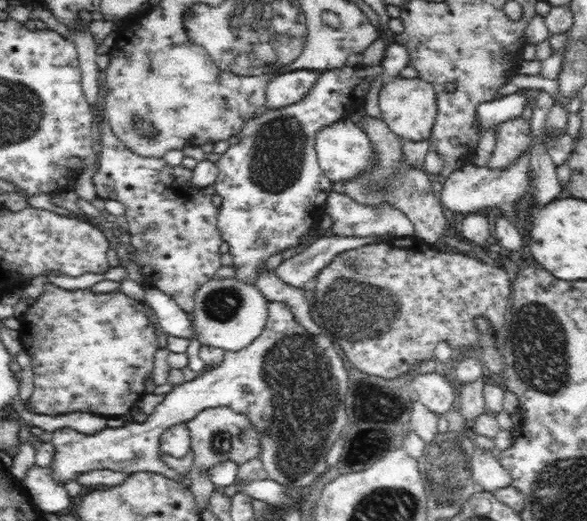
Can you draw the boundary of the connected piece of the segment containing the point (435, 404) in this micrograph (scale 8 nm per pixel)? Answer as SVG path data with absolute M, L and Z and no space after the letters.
M437 373L419 374L411 381L413 390L418 392L419 401L438 416L454 409L456 387L449 378Z

